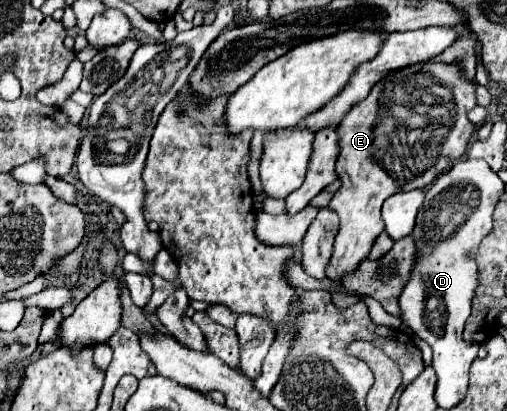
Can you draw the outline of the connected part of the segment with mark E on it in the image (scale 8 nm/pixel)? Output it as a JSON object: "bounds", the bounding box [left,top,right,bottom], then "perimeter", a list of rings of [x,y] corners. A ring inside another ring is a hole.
{"bounds":[326,63,476,281],"perimeter":[[[418,63],[416,67],[396,71],[396,75],[392,75],[392,83],[394,83],[394,77],[402,79],[400,83],[404,83],[404,87],[400,91],[404,95],[396,95],[394,99],[394,85],[376,83],[370,95],[348,111],[348,115],[344,117],[344,121],[336,131],[338,145],[340,145],[340,153],[336,159],[336,173],[342,181],[342,187],[336,191],[336,195],[328,203],[328,209],[338,213],[340,217],[340,229],[338,229],[332,259],[326,271],[326,277],[332,281],[340,281],[342,275],[350,275],[368,257],[372,243],[384,231],[384,221],[380,215],[380,207],[384,199],[388,199],[398,191],[412,191],[412,189],[422,189],[432,185],[440,173],[444,173],[454,161],[458,161],[466,153],[468,139],[474,133],[474,125],[468,121],[466,111],[476,107],[476,99],[474,99],[476,85],[474,81],[468,83],[462,79],[456,63],[450,63],[450,65]],[[394,101],[396,105],[402,105],[410,111],[394,111]],[[416,129],[420,131],[420,139],[408,139],[408,135]]]}

